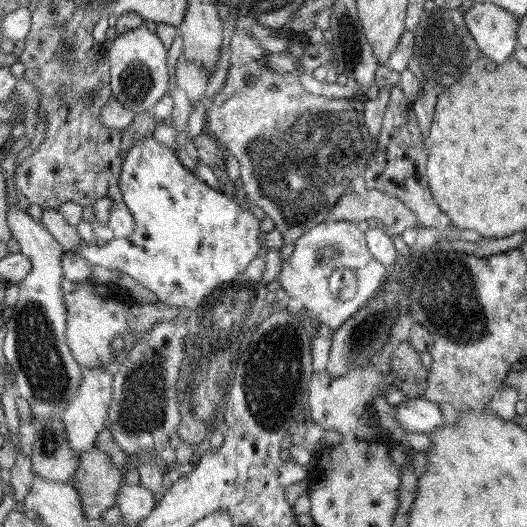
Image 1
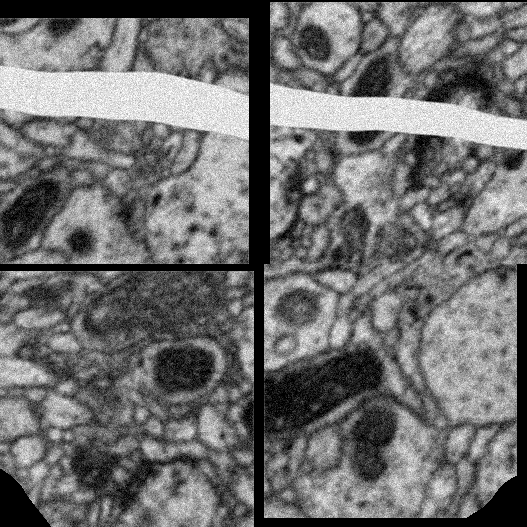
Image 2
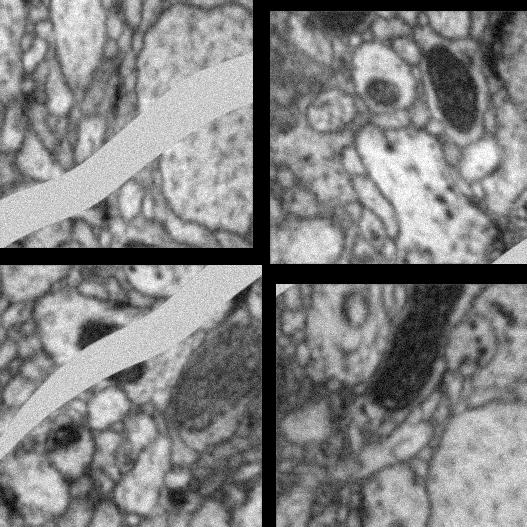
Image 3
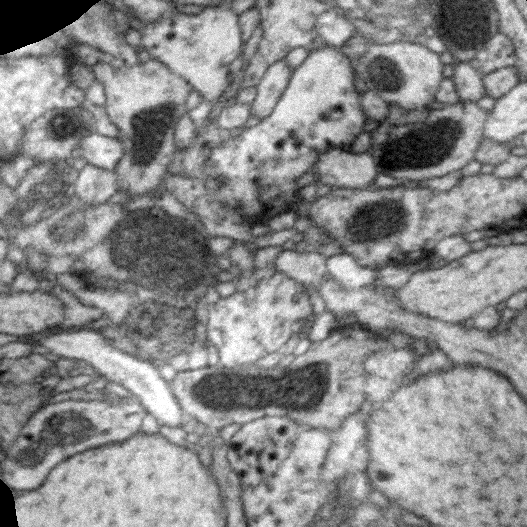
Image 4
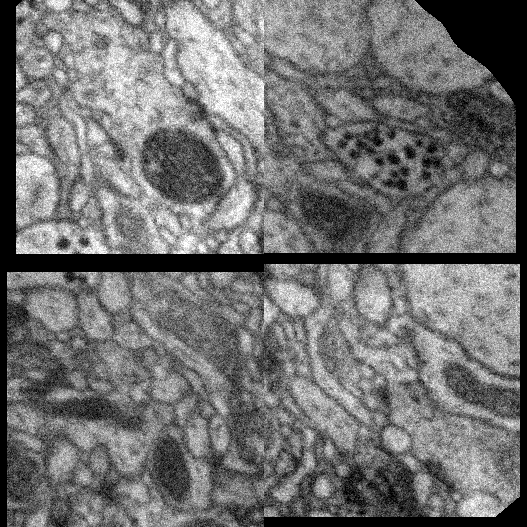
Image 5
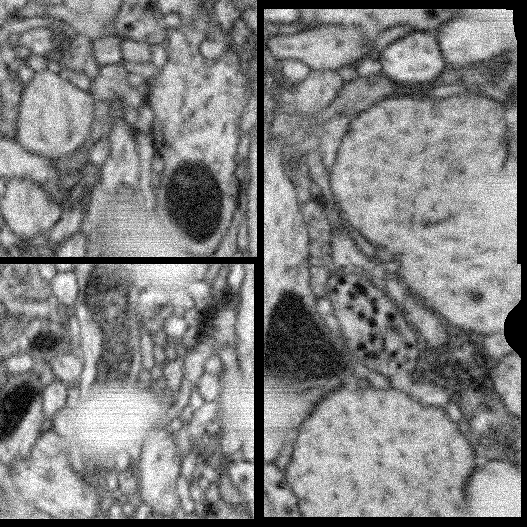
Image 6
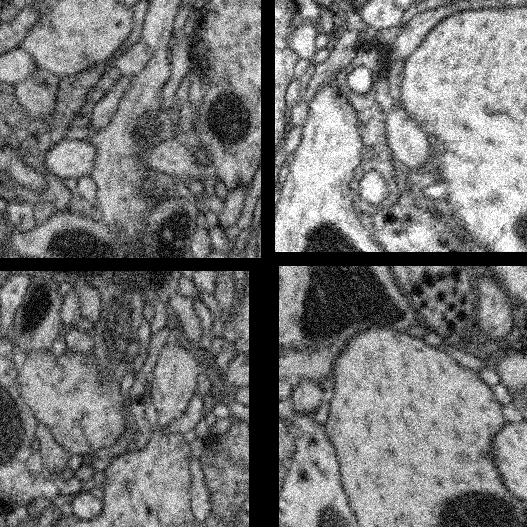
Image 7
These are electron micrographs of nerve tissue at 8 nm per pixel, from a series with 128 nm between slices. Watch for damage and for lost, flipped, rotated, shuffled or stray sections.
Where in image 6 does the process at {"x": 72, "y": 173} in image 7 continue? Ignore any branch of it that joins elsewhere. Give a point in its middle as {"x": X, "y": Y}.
{"x": 74, "y": 251}

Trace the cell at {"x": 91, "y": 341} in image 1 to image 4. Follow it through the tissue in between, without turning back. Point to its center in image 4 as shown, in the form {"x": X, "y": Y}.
{"x": 145, "y": 101}

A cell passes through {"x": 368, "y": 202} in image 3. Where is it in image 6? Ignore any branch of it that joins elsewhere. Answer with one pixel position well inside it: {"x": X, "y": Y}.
{"x": 27, "y": 208}

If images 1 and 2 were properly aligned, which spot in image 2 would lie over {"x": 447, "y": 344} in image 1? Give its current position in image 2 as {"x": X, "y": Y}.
{"x": 339, "y": 476}

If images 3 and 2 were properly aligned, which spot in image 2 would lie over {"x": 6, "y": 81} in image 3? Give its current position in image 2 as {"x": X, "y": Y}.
{"x": 403, "y": 193}

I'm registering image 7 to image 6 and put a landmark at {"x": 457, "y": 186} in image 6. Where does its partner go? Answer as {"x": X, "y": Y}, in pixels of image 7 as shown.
{"x": 520, "y": 96}

